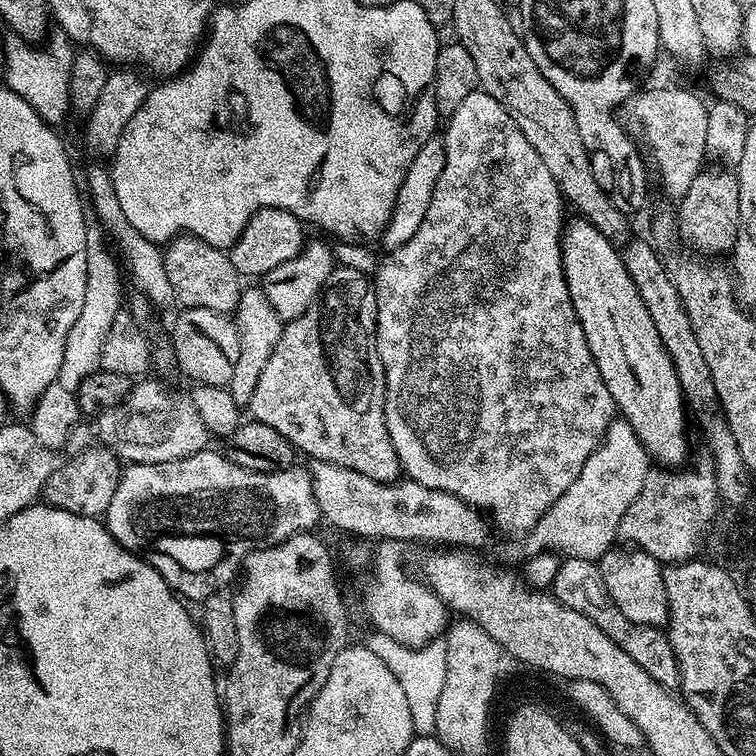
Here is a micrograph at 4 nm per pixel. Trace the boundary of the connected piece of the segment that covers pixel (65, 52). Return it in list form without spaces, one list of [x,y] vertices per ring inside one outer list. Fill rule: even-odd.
[[[56,30],[47,37],[48,52],[44,46],[29,44],[21,36],[9,35],[4,44],[3,83],[14,94],[21,96],[34,110],[53,126],[60,126],[70,116],[70,70],[74,55],[73,41],[65,32]]]

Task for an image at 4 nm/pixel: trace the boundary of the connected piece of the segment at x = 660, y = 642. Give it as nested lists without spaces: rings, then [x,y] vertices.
[[[573,556],[561,559],[558,574],[554,574],[552,579],[550,592],[558,602],[562,602],[570,610],[578,610],[578,614],[586,614],[586,618],[590,618],[590,622],[597,624],[615,644],[622,646],[622,650],[626,650],[626,654],[630,654],[630,658],[634,658],[634,662],[638,662],[638,666],[642,666],[642,670],[646,670],[646,674],[650,674],[654,682],[663,684],[669,690],[677,687],[680,671],[667,635],[659,628],[635,624],[633,620],[627,620],[622,613],[617,612],[602,582],[597,561]]]

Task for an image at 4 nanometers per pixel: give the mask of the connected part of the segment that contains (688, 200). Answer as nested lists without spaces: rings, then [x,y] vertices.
[[[720,166],[710,168],[701,170],[694,182],[690,182],[690,190],[679,197],[680,209],[675,209],[674,223],[679,239],[685,240],[693,248],[693,253],[701,252],[699,255],[704,258],[720,258],[723,252],[724,255],[731,253],[740,229],[738,182],[735,171]]]

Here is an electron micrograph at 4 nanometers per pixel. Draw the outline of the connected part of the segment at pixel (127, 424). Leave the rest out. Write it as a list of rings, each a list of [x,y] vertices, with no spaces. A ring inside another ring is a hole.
[[[144,378],[133,383],[126,398],[109,412],[95,417],[96,436],[101,445],[109,448],[121,461],[128,464],[157,464],[174,462],[209,447],[210,433],[198,418],[191,399],[180,392],[163,388],[153,378]]]

